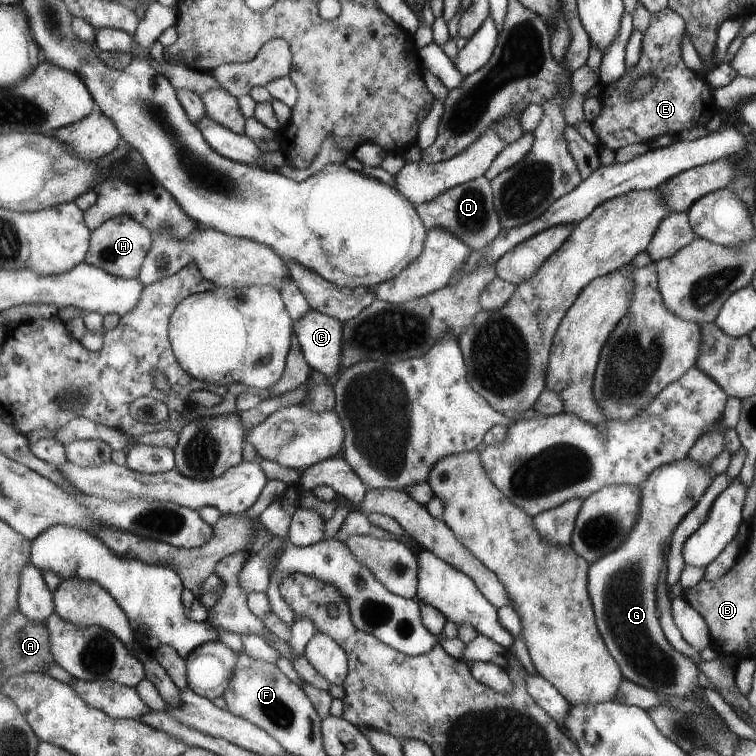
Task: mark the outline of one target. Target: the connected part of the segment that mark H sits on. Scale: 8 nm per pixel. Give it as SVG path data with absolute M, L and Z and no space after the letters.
M121 214L105 220L97 229L92 231L89 240L89 252L86 253L84 262L100 267L108 274L125 279L136 278L141 272L141 266L152 248L154 234L137 219L129 214Z

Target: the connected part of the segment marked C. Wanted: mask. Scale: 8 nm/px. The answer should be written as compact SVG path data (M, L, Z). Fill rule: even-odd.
M310 309L295 322L295 340L312 370L335 379L341 370L343 323Z

